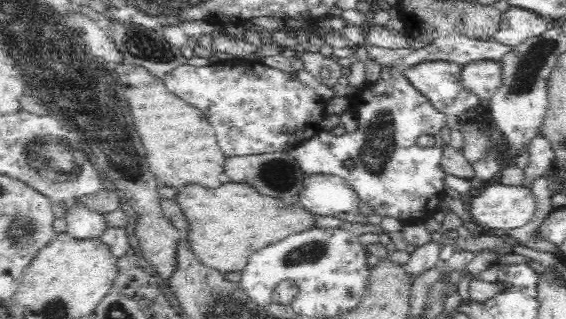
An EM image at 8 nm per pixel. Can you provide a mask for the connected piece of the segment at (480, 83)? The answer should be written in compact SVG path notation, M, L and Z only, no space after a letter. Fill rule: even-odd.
M493 61L469 63L457 75L457 84L463 92L475 97L479 102L491 100L496 88L501 85L501 66Z

